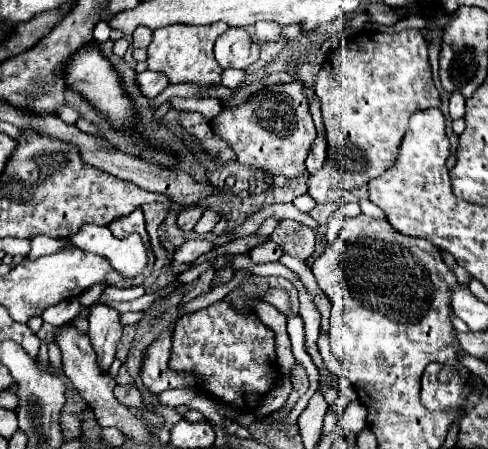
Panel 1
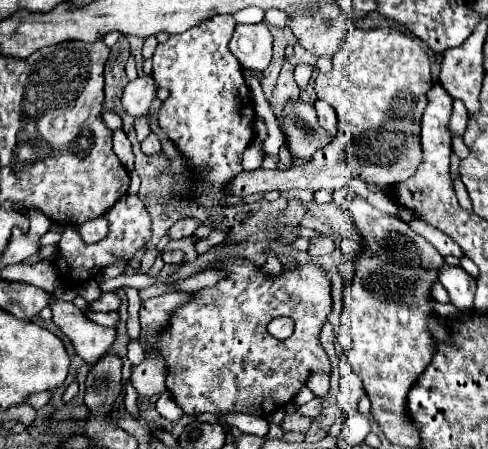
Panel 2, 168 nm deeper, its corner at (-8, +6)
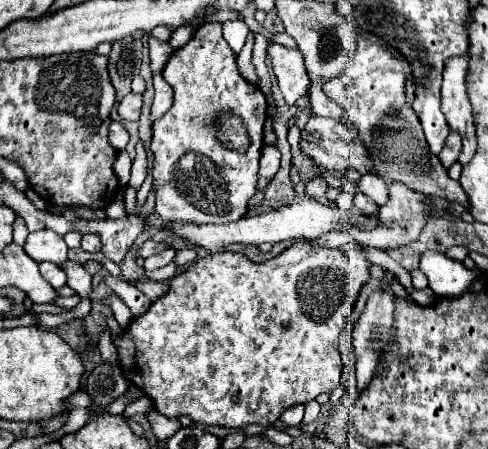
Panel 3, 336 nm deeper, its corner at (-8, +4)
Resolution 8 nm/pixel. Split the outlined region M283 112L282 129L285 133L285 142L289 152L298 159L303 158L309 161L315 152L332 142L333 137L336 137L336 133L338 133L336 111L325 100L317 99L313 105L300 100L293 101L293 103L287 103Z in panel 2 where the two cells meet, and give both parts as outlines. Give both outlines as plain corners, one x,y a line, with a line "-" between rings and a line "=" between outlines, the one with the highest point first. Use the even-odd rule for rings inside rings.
317,99
313,105
314,109
316,109
318,121
321,126
329,130
330,134
333,134
333,137
336,137
336,133
338,133
339,128
334,108
332,108
328,102
321,99
=
302,101
287,103
282,129
289,152
309,161
312,155
332,142
333,134
318,121
314,105

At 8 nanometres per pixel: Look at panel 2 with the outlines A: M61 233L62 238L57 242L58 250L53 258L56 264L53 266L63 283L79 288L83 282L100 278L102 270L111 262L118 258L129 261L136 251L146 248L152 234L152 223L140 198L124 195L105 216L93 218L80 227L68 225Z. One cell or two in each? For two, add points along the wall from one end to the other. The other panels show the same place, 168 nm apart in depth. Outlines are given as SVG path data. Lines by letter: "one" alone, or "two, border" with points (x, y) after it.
A: two, border (105, 215), (108, 221), (108, 232), (94, 243), (84, 242), (77, 233), (77, 227)

